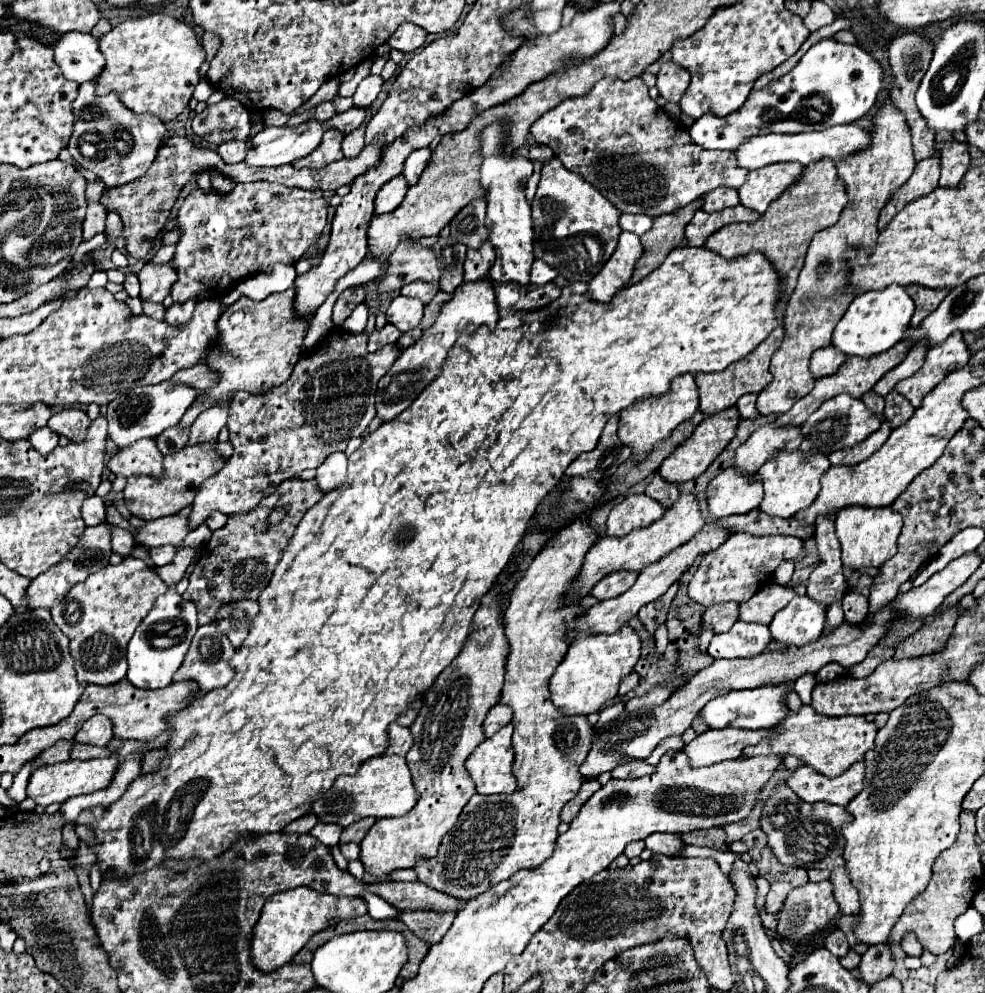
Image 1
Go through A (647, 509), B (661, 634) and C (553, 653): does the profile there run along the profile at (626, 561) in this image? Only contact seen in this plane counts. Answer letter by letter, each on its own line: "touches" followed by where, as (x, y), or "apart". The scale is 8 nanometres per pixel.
A: touches (637, 528)
B: apart
C: touches (580, 570)

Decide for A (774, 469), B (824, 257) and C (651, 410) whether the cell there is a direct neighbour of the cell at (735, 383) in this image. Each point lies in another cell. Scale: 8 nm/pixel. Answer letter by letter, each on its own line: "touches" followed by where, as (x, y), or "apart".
A: apart
B: touches (771, 359)
C: touches (697, 391)

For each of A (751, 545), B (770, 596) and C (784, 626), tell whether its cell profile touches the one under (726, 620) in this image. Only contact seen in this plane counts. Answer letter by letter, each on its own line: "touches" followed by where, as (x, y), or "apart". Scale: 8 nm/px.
A: touches (723, 602)
B: touches (737, 611)
C: apart

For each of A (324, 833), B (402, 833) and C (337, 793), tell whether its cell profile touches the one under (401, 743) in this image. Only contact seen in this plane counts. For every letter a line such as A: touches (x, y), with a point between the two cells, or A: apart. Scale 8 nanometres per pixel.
A: apart
B: touches (412, 741)
C: touches (394, 754)

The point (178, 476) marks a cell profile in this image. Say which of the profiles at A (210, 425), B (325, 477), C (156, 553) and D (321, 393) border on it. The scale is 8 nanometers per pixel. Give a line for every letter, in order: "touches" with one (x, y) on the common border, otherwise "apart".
A: touches (201, 443)
B: apart
C: apart
D: touches (208, 478)

